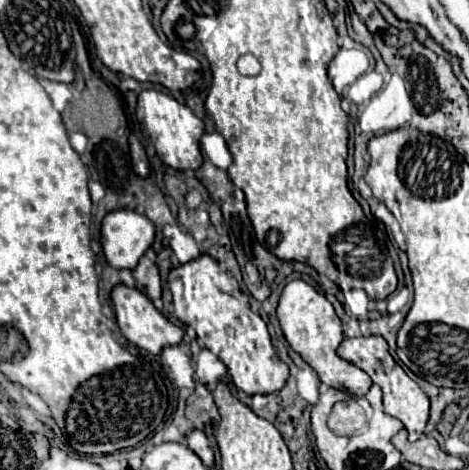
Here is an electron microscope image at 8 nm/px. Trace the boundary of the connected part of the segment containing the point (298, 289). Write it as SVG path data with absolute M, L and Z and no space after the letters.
M304 280L288 282L280 294L276 316L278 316L280 328L282 328L288 344L292 346L292 350L298 352L302 356L302 360L308 362L316 370L316 374L320 376L320 380L326 386L346 390L356 396L364 396L370 390L370 386L372 386L370 376L336 354L336 348L340 346L340 342L344 338L342 324L334 312L334 306L314 286L310 286Z

